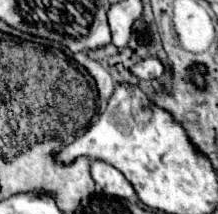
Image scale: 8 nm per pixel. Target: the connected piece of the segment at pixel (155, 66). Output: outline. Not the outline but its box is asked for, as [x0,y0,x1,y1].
[131,57,165,79]

